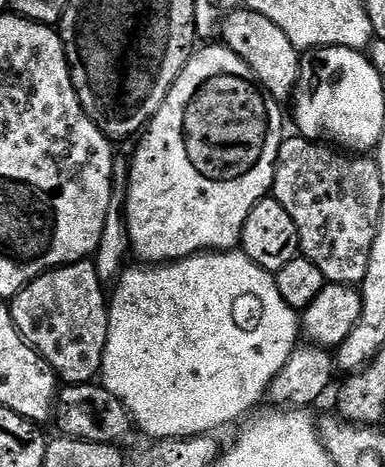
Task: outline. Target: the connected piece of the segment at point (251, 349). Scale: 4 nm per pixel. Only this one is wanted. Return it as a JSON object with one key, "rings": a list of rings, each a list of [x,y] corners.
{"rings":[[[207,251],[195,253],[193,257],[184,257],[180,261],[169,263],[154,263],[149,267],[138,267],[142,269],[127,268],[117,278],[112,289],[112,296],[108,301],[110,318],[108,319],[108,339],[106,350],[102,360],[102,371],[100,383],[116,399],[124,403],[131,418],[150,436],[150,439],[173,439],[176,437],[201,437],[213,434],[214,429],[221,425],[230,425],[238,421],[258,400],[267,396],[269,387],[274,381],[274,376],[288,363],[292,351],[299,344],[300,317],[291,306],[284,301],[277,290],[275,274],[267,269],[261,269],[248,255],[241,251]]]}

